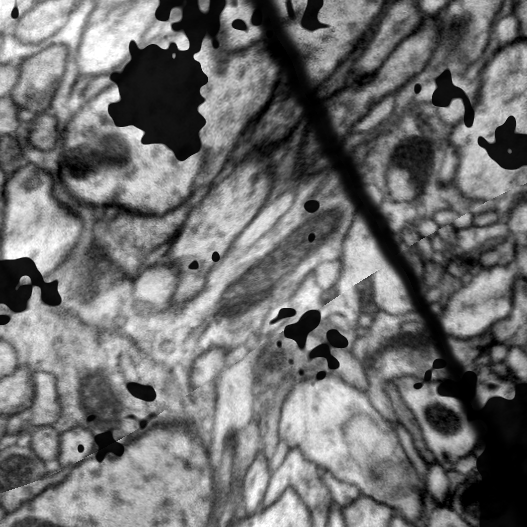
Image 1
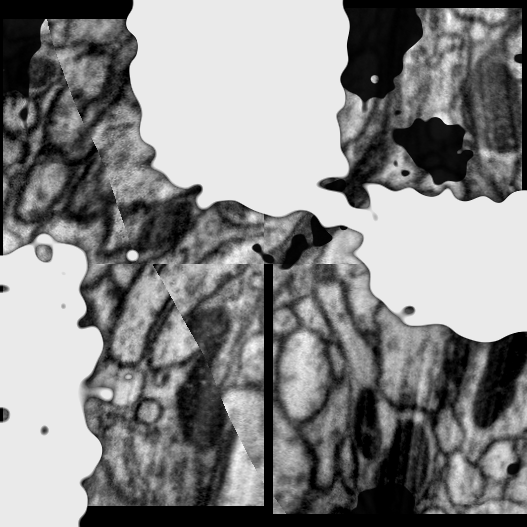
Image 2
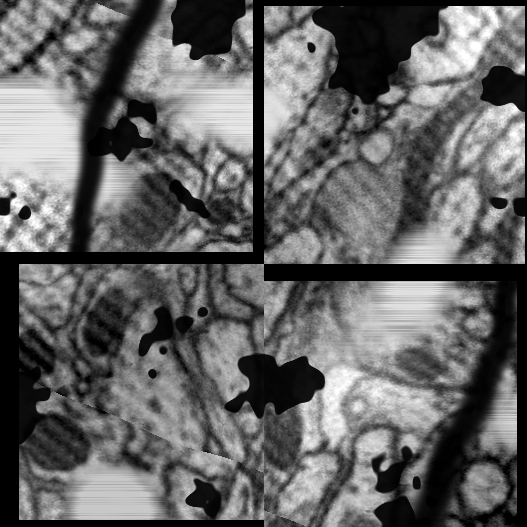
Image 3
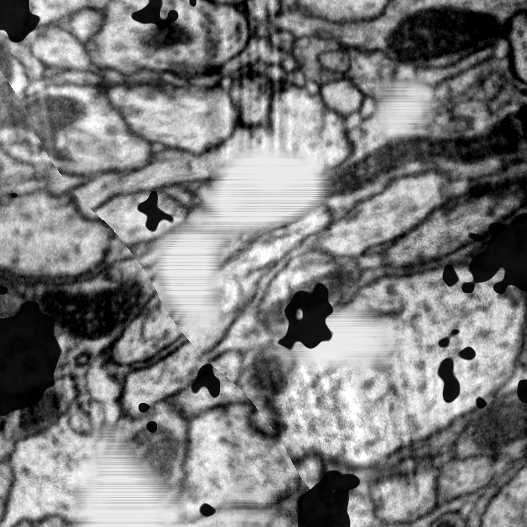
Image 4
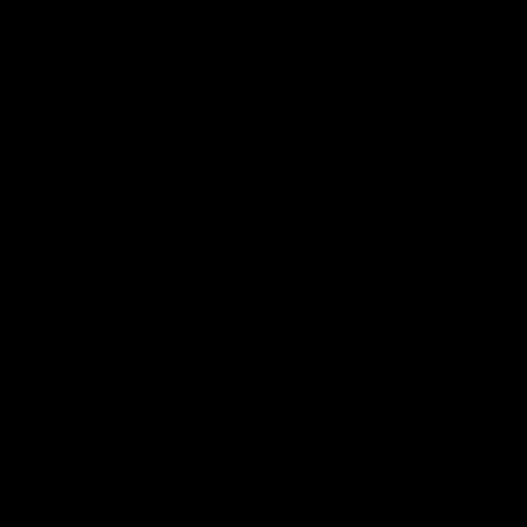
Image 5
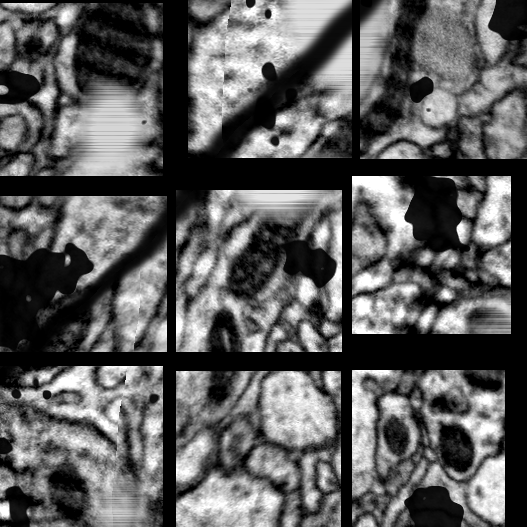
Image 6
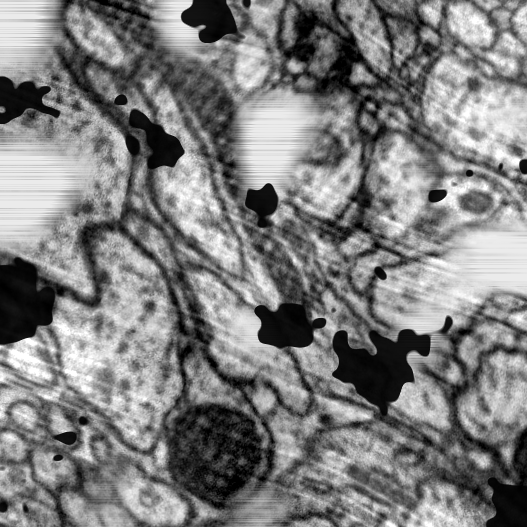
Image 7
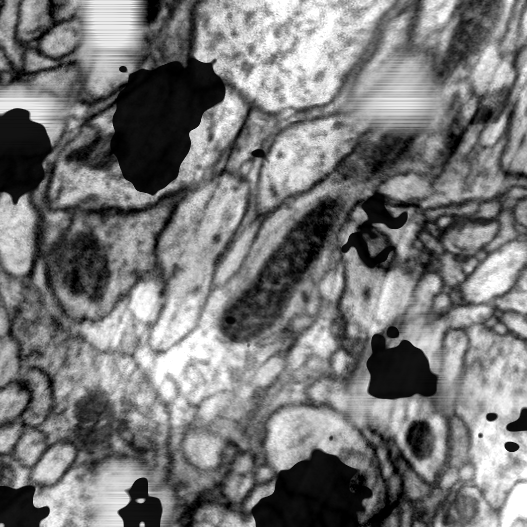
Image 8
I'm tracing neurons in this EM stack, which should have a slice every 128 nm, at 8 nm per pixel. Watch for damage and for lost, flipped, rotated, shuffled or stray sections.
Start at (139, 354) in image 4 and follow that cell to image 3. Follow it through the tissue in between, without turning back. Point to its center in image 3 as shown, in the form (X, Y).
(296, 503)

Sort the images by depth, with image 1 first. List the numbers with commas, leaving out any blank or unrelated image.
1, 8, 7, 6, 3, 2, 4

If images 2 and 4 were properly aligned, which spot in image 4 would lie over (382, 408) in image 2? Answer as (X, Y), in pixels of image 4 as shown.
(113, 148)

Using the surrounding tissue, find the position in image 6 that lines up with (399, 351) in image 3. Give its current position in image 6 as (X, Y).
(71, 470)

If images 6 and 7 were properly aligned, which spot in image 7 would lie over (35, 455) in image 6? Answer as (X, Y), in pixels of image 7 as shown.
(362, 505)

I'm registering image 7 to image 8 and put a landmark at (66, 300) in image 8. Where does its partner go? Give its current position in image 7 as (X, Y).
(228, 467)

